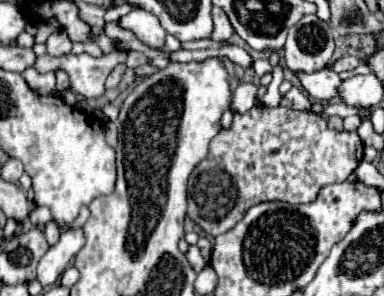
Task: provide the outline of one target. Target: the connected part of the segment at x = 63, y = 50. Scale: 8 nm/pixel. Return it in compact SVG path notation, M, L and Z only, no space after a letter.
M65 31L53 33L53 39L47 39L45 45L47 45L47 53L49 55L55 55L55 57L61 57L61 55L71 53L71 41L65 35Z

